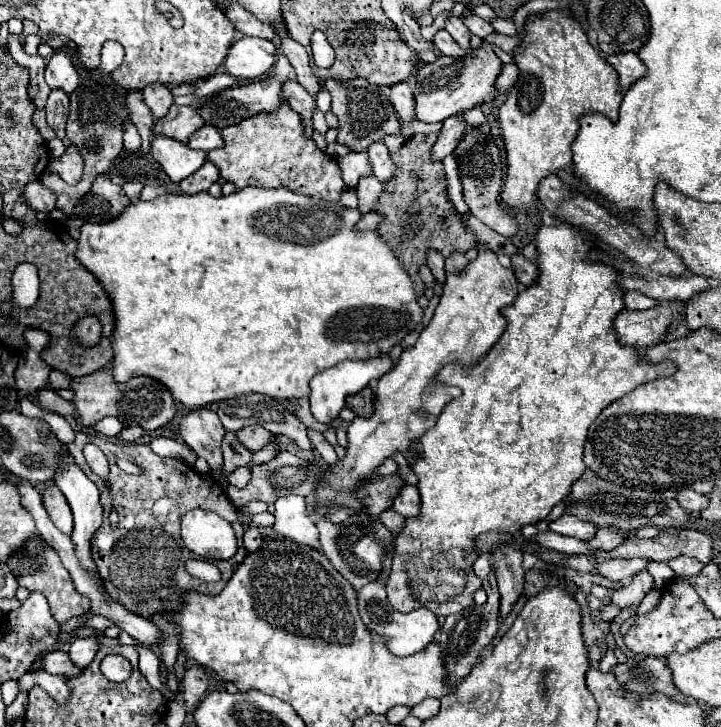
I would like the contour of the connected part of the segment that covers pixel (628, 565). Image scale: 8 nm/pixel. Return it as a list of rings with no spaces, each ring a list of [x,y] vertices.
[[[629,559],[629,561],[605,561],[605,563],[597,563],[595,567],[599,569],[599,573],[611,581],[621,581],[621,579],[631,579],[635,573],[643,571],[651,561],[645,561],[645,559]]]

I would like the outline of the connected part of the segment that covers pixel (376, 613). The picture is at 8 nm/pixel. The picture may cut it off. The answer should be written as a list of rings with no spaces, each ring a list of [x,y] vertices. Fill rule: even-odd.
[[[373,581],[369,585],[363,585],[357,591],[357,607],[359,607],[359,615],[361,615],[363,623],[371,631],[389,637],[389,649],[399,657],[405,657],[405,655],[411,655],[411,653],[417,653],[417,651],[425,649],[425,645],[429,645],[433,641],[433,637],[439,629],[437,617],[425,607],[419,607],[411,613],[399,613],[399,611],[391,609],[391,605],[387,601],[387,595],[385,595],[385,583]]]

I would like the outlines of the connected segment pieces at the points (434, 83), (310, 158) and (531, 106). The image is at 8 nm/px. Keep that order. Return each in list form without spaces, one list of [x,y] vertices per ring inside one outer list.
[[[481,45],[477,53],[471,53],[463,59],[441,57],[441,61],[423,65],[413,77],[413,97],[415,97],[415,117],[423,123],[445,121],[447,117],[473,109],[483,101],[491,101],[499,93],[495,91],[497,75],[501,73],[503,63],[493,53],[491,45]]]
[[[281,101],[279,109],[273,113],[259,113],[233,127],[225,127],[221,137],[225,145],[209,151],[207,159],[219,169],[221,177],[235,183],[237,189],[287,187],[293,193],[325,201],[339,201],[339,195],[345,191],[335,159],[321,153],[313,139],[303,135],[301,119],[293,109],[289,109],[287,101]]]
[[[551,9],[543,15],[527,15],[525,17],[525,35],[521,43],[513,49],[513,61],[519,67],[519,79],[509,89],[505,103],[499,109],[501,137],[505,143],[507,155],[507,179],[503,183],[503,203],[513,211],[527,209],[535,211],[537,199],[535,191],[543,177],[547,177],[555,169],[563,169],[571,165],[571,143],[579,131],[577,119],[583,113],[603,113],[611,121],[617,121],[621,95],[617,93],[617,73],[611,69],[607,61],[601,59],[599,51],[589,43],[581,25],[573,19],[573,15],[565,9]]]

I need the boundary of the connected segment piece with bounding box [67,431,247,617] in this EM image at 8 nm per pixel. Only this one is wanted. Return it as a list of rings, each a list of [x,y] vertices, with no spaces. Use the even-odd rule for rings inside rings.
[[[83,431],[77,433],[75,443],[67,445],[69,453],[75,457],[77,465],[83,469],[83,473],[99,487],[101,491],[101,503],[103,503],[103,527],[93,537],[93,559],[99,569],[99,575],[103,579],[105,591],[113,597],[113,601],[125,605],[125,609],[139,613],[141,617],[151,617],[155,613],[169,613],[177,609],[183,603],[181,593],[193,591],[199,581],[191,577],[185,571],[187,559],[195,559],[195,553],[189,551],[181,539],[179,523],[181,517],[191,509],[211,509],[217,511],[217,515],[225,515],[225,521],[229,521],[235,529],[239,551],[227,559],[227,561],[213,561],[221,571],[221,581],[215,583],[215,595],[219,593],[221,583],[225,585],[229,577],[233,575],[233,565],[241,563],[247,555],[243,547],[243,527],[239,521],[239,511],[231,505],[231,501],[225,497],[223,489],[205,479],[203,475],[195,473],[189,465],[177,461],[177,459],[165,459],[151,451],[149,445],[133,445],[133,443],[111,443],[105,437],[91,437]],[[87,443],[97,445],[105,457],[109,459],[109,483],[111,489],[105,485],[105,479],[95,475],[83,457],[83,447]],[[119,459],[131,459],[133,463],[141,465],[145,469],[145,475],[127,475],[117,467]],[[117,509],[119,513],[119,525],[111,527],[109,523],[109,511]]]

